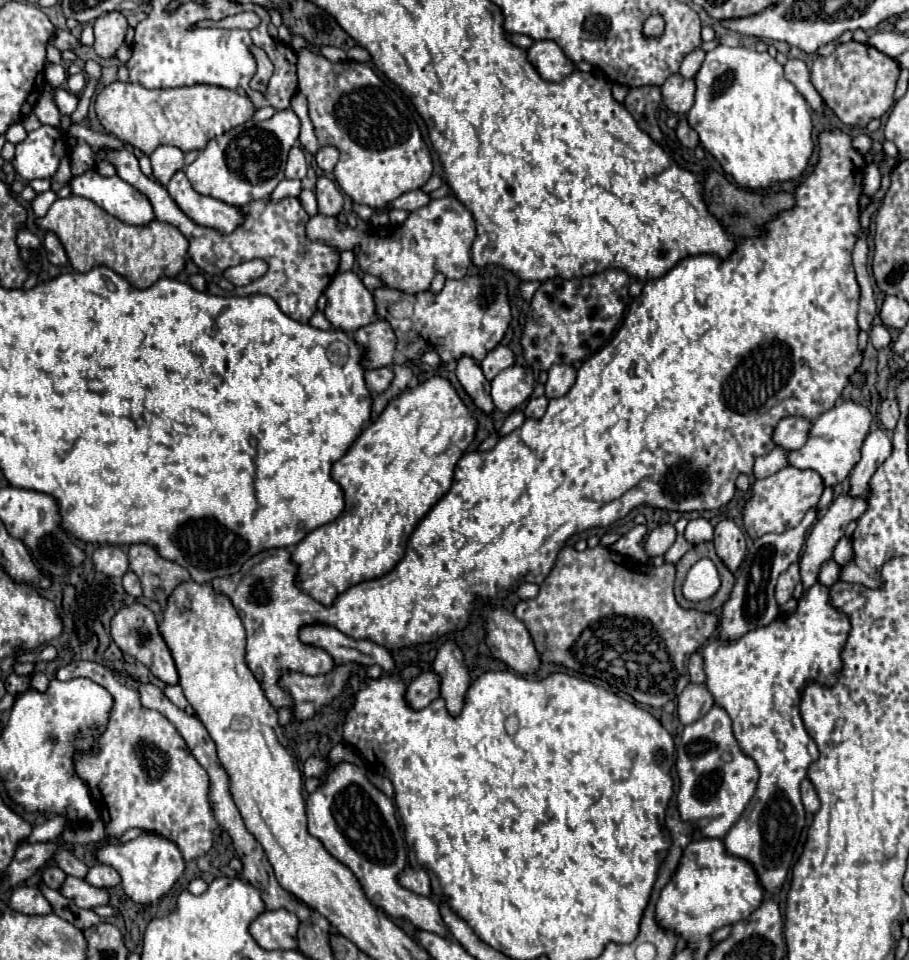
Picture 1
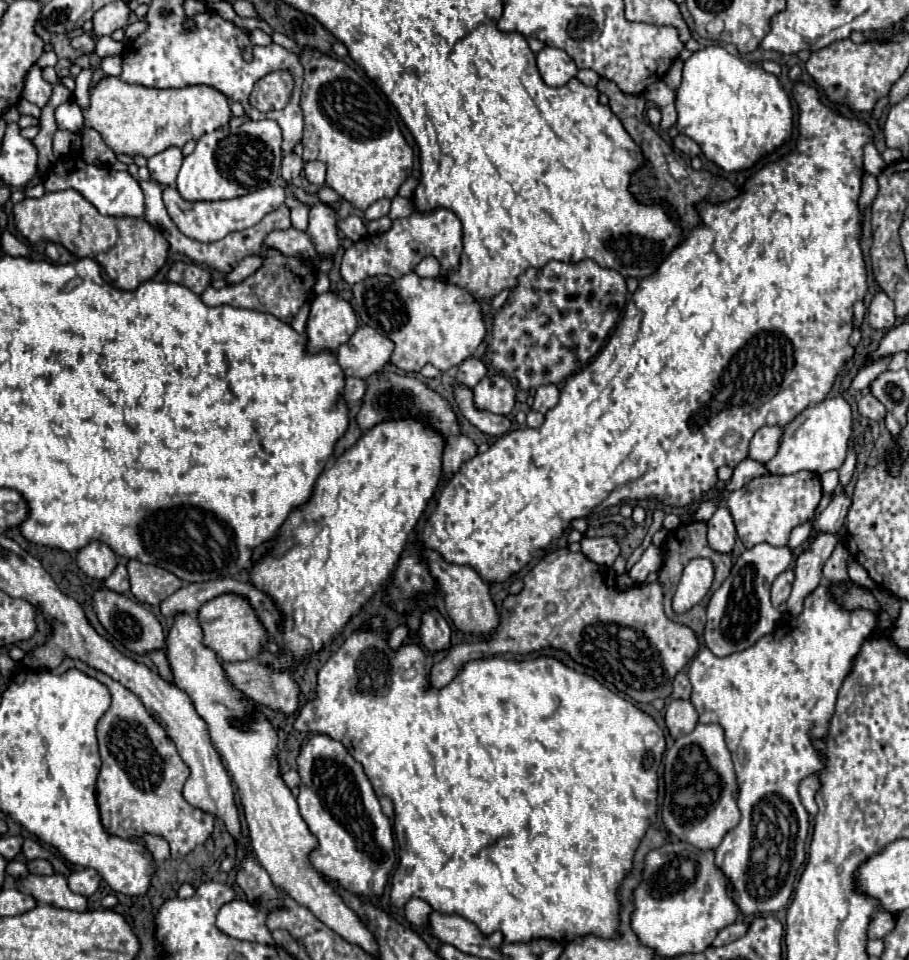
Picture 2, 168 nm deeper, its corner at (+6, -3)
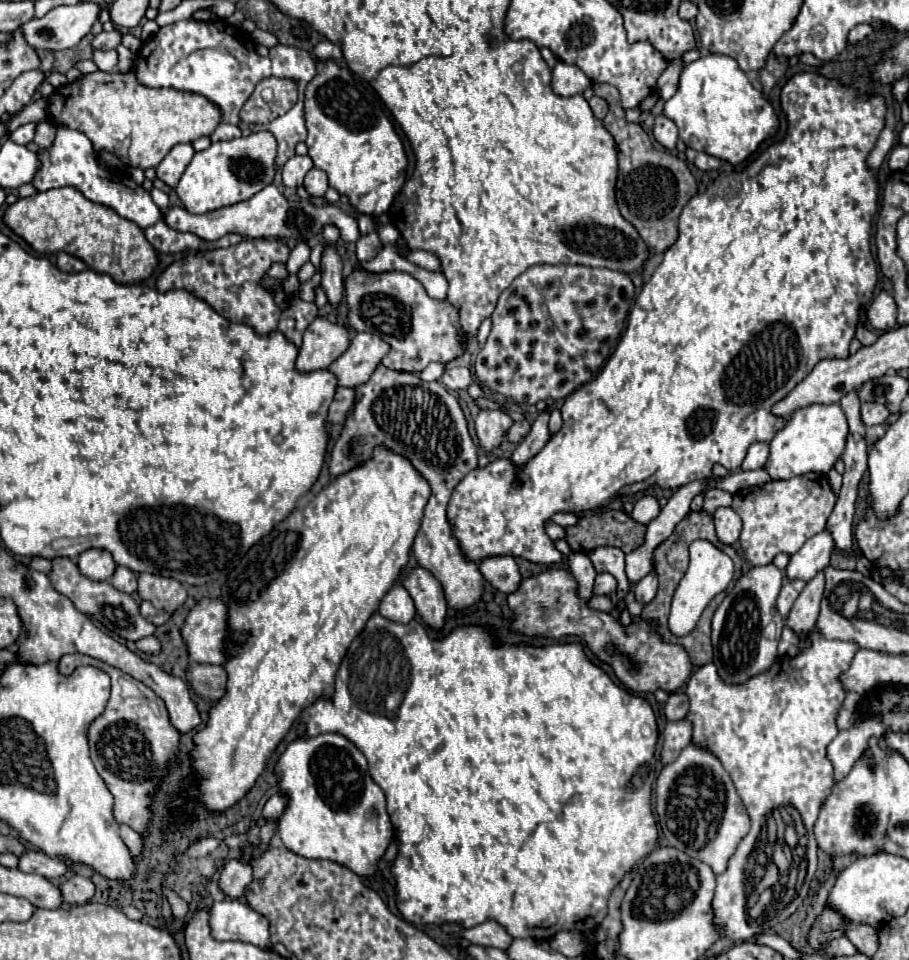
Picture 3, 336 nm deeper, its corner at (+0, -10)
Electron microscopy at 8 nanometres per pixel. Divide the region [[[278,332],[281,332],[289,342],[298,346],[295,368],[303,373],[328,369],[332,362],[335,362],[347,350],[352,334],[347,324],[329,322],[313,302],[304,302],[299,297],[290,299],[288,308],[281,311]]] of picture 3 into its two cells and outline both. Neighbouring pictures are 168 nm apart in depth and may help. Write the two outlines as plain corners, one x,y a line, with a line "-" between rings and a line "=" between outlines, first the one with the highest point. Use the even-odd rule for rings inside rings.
299,297
290,299
288,308
281,311
278,332
281,332
289,342
300,347
305,329
318,318
319,313
320,310
313,302
304,302
=
319,313
303,334
298,347
295,368
298,372
308,373
326,370
349,347
351,328
340,322
329,322

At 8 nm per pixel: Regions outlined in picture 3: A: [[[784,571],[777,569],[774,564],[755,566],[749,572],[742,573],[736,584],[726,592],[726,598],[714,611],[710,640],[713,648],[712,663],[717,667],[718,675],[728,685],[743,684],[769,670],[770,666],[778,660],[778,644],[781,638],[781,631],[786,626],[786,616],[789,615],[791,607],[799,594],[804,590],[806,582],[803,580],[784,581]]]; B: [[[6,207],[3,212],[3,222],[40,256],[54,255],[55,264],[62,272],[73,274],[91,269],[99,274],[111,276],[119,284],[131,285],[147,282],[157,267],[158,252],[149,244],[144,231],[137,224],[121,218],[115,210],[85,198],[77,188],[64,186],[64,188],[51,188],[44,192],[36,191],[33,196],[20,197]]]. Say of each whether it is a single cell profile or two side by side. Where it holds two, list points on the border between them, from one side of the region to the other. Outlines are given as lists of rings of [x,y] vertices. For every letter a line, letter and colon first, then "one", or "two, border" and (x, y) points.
A: two, border (784, 581), (781, 584), (775, 601), (775, 609), (784, 620)
B: two, border (54, 255), (59, 251), (65, 251), (70, 255), (78, 257), (88, 268)

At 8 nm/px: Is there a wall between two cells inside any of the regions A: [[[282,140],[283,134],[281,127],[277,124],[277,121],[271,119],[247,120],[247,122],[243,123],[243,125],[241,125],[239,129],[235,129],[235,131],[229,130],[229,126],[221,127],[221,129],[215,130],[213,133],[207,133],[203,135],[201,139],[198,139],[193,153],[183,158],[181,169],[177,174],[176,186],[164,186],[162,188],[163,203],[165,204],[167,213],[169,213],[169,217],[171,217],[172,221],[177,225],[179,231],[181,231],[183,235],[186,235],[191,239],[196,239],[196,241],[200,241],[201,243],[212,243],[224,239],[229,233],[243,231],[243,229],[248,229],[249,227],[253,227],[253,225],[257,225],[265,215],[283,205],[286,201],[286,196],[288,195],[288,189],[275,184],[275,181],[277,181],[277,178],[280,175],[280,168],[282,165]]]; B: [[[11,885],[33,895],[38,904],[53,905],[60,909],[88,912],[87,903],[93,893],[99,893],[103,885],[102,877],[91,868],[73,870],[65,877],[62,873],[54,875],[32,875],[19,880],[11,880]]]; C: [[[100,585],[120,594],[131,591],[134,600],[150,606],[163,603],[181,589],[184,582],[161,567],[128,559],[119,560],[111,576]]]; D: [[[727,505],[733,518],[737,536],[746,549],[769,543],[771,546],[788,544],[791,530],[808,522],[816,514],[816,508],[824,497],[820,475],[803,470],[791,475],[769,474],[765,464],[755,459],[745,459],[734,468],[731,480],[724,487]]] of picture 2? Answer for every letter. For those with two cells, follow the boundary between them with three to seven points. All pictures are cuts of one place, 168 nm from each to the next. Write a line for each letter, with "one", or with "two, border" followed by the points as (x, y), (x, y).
A: two, border (274, 184), (269, 184), (234, 198), (217, 200), (186, 200), (175, 188), (176, 186)
B: two, border (66, 877), (68, 886), (74, 892), (82, 894), (89, 899)
C: two, border (125, 561), (128, 576), (130, 590)
D: two, border (768, 474), (757, 476), (739, 488), (727, 493)

